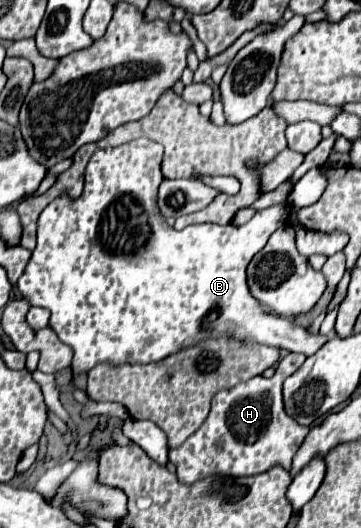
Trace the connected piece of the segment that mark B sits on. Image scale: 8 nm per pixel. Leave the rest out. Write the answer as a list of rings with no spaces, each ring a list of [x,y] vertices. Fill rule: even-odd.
[[[137,138],[133,142],[121,144],[117,148],[105,148],[105,150],[97,150],[85,170],[85,190],[79,198],[69,198],[67,194],[57,196],[51,204],[47,204],[47,208],[39,214],[37,220],[37,248],[33,250],[33,256],[23,272],[23,276],[17,280],[17,288],[21,292],[23,298],[29,300],[29,304],[33,306],[43,306],[51,312],[49,318],[49,326],[57,332],[57,336],[61,338],[61,342],[65,342],[67,346],[73,348],[73,362],[71,362],[71,370],[75,376],[79,374],[87,374],[93,366],[107,362],[113,366],[121,366],[121,364],[149,364],[149,362],[159,362],[179,350],[185,350],[189,346],[195,346],[201,340],[207,338],[233,338],[239,342],[257,342],[257,344],[267,344],[267,346],[281,346],[287,348],[291,352],[301,352],[305,356],[311,356],[313,350],[317,350],[319,346],[323,346],[325,338],[329,336],[321,336],[315,334],[311,336],[307,332],[307,328],[295,326],[293,320],[275,316],[271,312],[267,312],[251,294],[247,288],[247,276],[245,276],[245,268],[249,264],[249,260],[261,250],[261,246],[265,246],[265,242],[269,240],[269,234],[273,234],[277,228],[281,228],[287,218],[289,218],[289,204],[281,204],[281,206],[271,206],[267,210],[257,212],[257,218],[251,218],[245,226],[219,226],[219,224],[191,224],[183,230],[173,230],[165,218],[161,216],[159,208],[157,208],[157,188],[163,182],[163,174],[161,174],[161,158],[163,158],[163,146],[149,140],[149,138]]]

